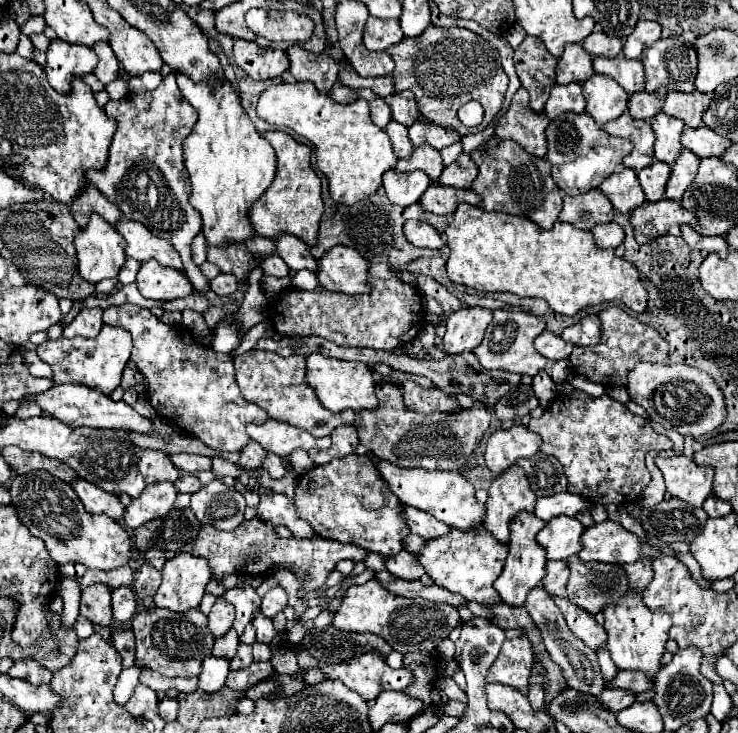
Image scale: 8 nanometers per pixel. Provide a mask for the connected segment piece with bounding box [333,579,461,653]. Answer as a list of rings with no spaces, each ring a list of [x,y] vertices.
[[[369,581],[365,585],[353,585],[345,591],[343,605],[339,607],[333,627],[341,631],[357,633],[375,633],[383,637],[393,651],[399,653],[435,653],[437,645],[445,641],[461,623],[457,607],[447,603],[435,603],[427,599],[405,599],[387,591],[379,581]]]

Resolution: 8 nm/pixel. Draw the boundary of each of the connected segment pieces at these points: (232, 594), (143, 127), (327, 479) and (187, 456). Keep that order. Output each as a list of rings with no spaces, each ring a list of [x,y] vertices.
[[[245,587],[245,591],[239,589],[231,589],[225,593],[225,599],[235,607],[237,615],[235,615],[235,625],[233,629],[237,631],[237,635],[243,635],[243,629],[251,623],[253,613],[259,609],[261,605],[261,597],[257,595],[257,591],[253,587]]]
[[[175,73],[165,75],[161,85],[153,91],[143,91],[139,95],[127,93],[119,101],[109,101],[105,105],[105,113],[117,121],[117,131],[105,169],[87,173],[87,181],[111,203],[119,205],[125,219],[139,221],[157,237],[171,241],[183,259],[183,267],[193,287],[201,293],[209,291],[209,281],[191,261],[191,241],[201,233],[203,221],[199,211],[189,203],[191,183],[183,163],[183,141],[193,131],[197,113],[183,99],[175,83]]]
[[[351,453],[345,459],[335,459],[329,461],[327,465],[319,465],[303,473],[299,477],[299,485],[295,493],[295,509],[297,509],[297,517],[307,521],[317,535],[341,543],[353,543],[357,547],[363,547],[365,551],[373,551],[383,557],[397,555],[403,549],[403,539],[411,533],[403,519],[403,503],[399,501],[399,497],[395,497],[395,493],[391,493],[389,485],[373,467],[369,455]]]
[[[177,453],[177,455],[169,455],[173,465],[177,469],[183,469],[187,473],[197,473],[203,469],[211,469],[211,459],[203,457],[203,455],[193,455],[193,453]]]

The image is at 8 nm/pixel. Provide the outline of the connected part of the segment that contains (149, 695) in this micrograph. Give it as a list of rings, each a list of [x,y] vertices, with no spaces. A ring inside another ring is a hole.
[[[137,685],[131,699],[125,703],[125,709],[133,715],[133,717],[141,717],[145,711],[151,711],[157,707],[157,693],[153,689],[149,689],[147,685]]]

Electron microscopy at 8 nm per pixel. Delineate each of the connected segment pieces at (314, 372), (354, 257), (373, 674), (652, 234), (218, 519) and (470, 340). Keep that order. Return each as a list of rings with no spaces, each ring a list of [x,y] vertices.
[[[313,353],[311,357],[307,357],[307,385],[315,391],[319,403],[333,413],[341,413],[345,409],[353,409],[355,413],[359,413],[363,409],[375,409],[377,405],[373,373],[359,361],[341,361],[323,357],[321,353]]]
[[[343,245],[333,247],[319,259],[319,281],[329,291],[343,293],[369,293],[371,277],[369,277],[369,261],[355,253],[355,249],[347,249]]]
[[[299,649],[297,651],[297,661],[299,661],[299,667],[319,667],[329,679],[339,679],[343,685],[347,685],[349,689],[357,691],[365,701],[373,701],[381,691],[387,691],[387,689],[403,691],[413,683],[413,673],[409,669],[405,669],[405,667],[403,669],[391,669],[387,665],[387,661],[379,653],[365,653],[365,655],[355,657],[355,659],[347,661],[347,663],[325,665],[325,663],[313,659],[307,649]]]
[[[661,199],[657,203],[645,201],[641,207],[633,209],[629,221],[639,245],[665,235],[671,225],[691,225],[693,229],[697,227],[697,217],[691,211],[685,211],[679,201],[671,199]]]
[[[215,479],[215,481],[207,483],[205,487],[201,487],[197,493],[191,495],[191,509],[199,517],[201,523],[213,525],[213,527],[223,529],[223,531],[229,531],[229,529],[235,529],[237,525],[243,523],[245,499],[237,489],[229,489],[221,479]]]
[[[463,307],[447,319],[443,351],[461,353],[471,351],[483,339],[487,325],[491,323],[491,309],[485,307]]]

